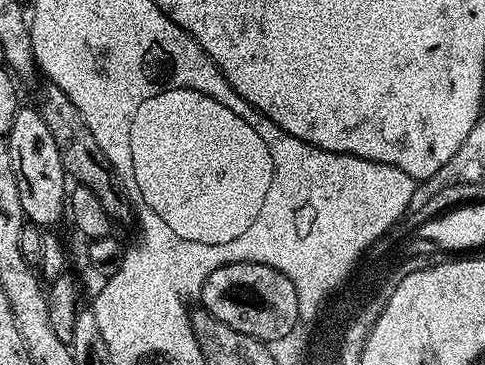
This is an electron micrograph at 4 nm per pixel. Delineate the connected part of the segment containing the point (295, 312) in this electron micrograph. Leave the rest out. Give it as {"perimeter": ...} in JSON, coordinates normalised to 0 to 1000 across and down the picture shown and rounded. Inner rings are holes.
{"perimeter":[[[530,715],[462,721],[468,721],[462,732],[443,726],[435,734],[414,800],[416,849],[447,868],[447,879],[464,879],[464,890],[480,890],[489,912],[505,912],[513,923],[555,932],[588,923],[610,904],[608,893],[619,893],[612,792],[588,748]]]}

